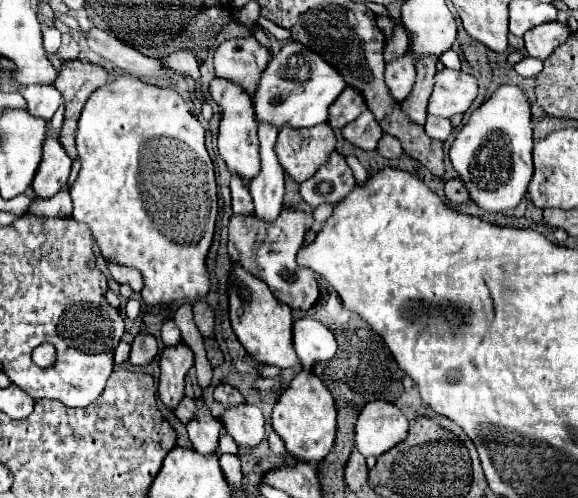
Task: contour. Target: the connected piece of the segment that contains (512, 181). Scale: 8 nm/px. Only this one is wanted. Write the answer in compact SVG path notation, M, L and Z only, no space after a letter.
M501 86L471 114L469 122L451 144L449 158L467 186L471 200L479 208L487 212L505 212L523 200L533 176L531 136L529 102L517 86Z

